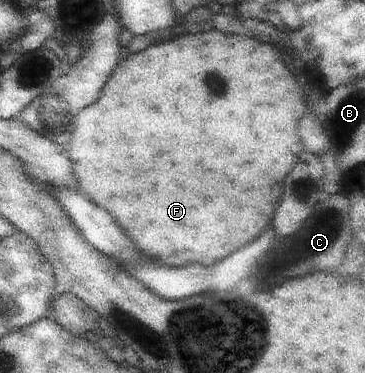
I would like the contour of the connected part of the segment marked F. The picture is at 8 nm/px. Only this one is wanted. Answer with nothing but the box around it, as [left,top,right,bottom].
[68,29,309,267]

